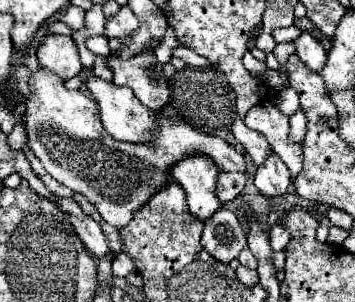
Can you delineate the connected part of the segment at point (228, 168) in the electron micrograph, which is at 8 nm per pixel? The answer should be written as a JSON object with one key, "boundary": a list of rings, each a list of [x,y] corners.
{"boundary":[[[40,68],[30,72],[30,96],[26,98],[28,146],[44,164],[48,174],[74,192],[84,194],[100,212],[102,220],[122,228],[132,220],[132,212],[150,200],[170,178],[170,166],[188,154],[204,154],[224,172],[246,172],[246,160],[222,138],[198,132],[190,124],[172,124],[160,116],[160,130],[154,146],[114,140],[100,124],[96,102],[82,90],[68,90],[60,76]]]}

